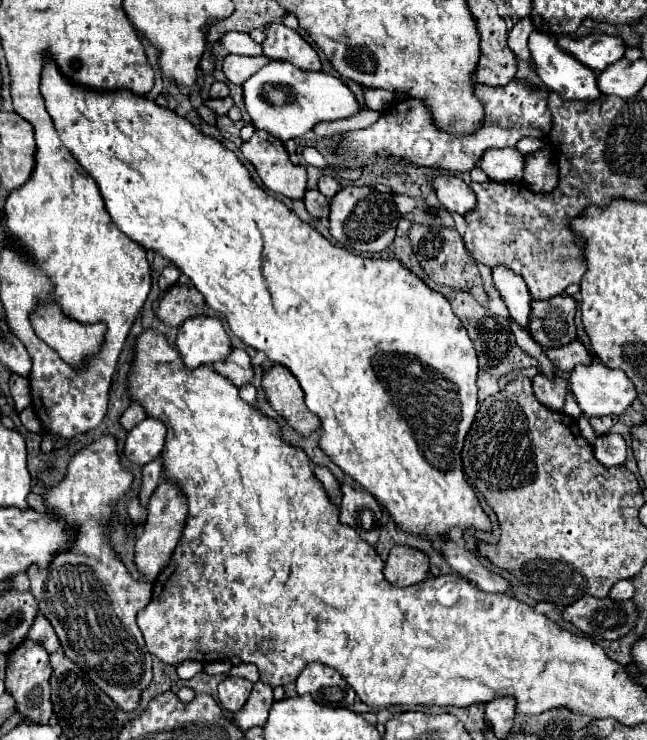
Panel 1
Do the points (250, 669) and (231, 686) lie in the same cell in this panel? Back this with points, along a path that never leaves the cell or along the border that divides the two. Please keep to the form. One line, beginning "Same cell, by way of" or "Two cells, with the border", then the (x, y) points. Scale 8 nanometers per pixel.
Two cells, with the border (228, 675), (246, 678), (246, 680), (250, 680), (250, 682), (253, 683)

